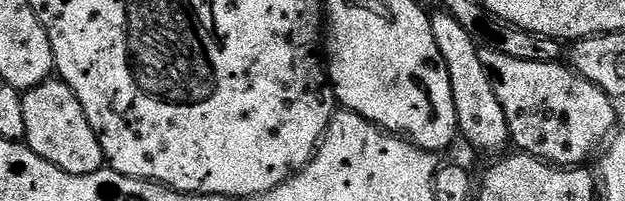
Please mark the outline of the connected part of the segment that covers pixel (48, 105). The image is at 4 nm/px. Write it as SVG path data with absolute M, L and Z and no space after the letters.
M50 79L33 89L24 90L21 106L23 107L23 123L25 124L24 144L29 146L35 155L47 159L47 163L55 163L59 171L67 171L67 175L91 175L95 171L106 168L103 147L99 147L99 139L95 139L95 131L91 131L91 123L87 123L87 115L71 87L66 81Z

